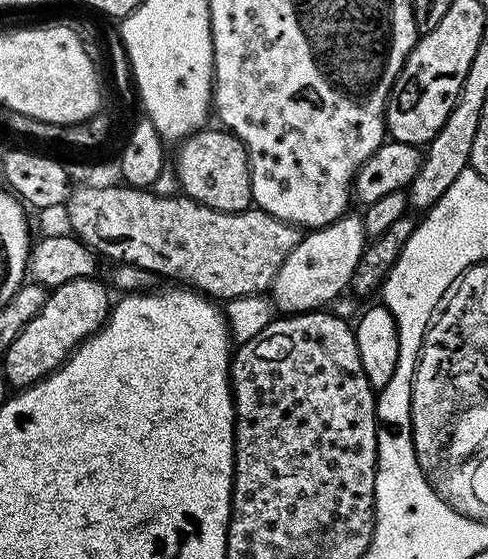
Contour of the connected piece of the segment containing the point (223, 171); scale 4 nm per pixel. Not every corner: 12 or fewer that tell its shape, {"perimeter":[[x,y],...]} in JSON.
{"perimeter":[[222,128],[182,139],[186,197],[234,214],[252,205],[241,139]]}

